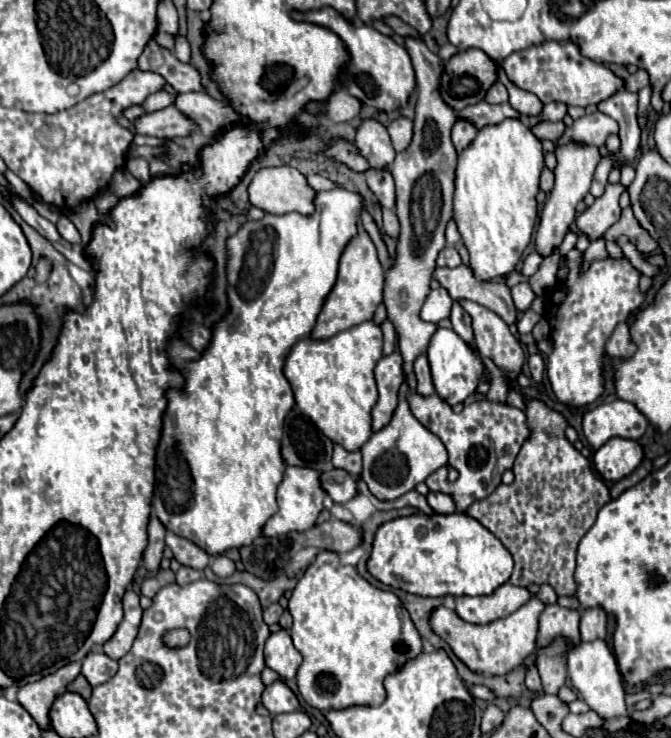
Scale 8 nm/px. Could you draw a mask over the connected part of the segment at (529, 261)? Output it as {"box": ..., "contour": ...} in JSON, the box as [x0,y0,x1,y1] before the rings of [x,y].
{"box":[520,250,542,276],"contour":[[[534,250],[534,252],[530,252],[530,254],[524,258],[524,262],[522,262],[522,270],[520,270],[520,272],[522,272],[524,276],[532,276],[532,274],[536,274],[540,262],[542,262],[542,256]]]}

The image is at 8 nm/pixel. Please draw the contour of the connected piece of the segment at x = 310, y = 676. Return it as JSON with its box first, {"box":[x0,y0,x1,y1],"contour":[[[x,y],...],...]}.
{"box":[288,550,422,710],"contour":[[[322,550],[306,568],[288,600],[294,618],[290,636],[304,656],[298,668],[298,690],[318,710],[342,710],[354,704],[384,702],[384,678],[422,652],[422,642],[398,596],[372,586],[354,566],[342,566],[340,556]]]}

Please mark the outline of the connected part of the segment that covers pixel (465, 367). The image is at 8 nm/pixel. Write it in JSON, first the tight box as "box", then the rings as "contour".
{"box":[428,328,484,406],"contour":[[[436,328],[428,344],[428,362],[430,362],[436,394],[450,406],[464,402],[472,392],[476,392],[484,376],[484,362],[478,350],[466,340],[462,340],[452,328]]]}

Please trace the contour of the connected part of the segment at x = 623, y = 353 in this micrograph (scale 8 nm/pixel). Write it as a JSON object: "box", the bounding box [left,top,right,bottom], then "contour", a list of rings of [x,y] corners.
{"box":[606,324,636,360],"contour":[[[618,324],[614,334],[610,336],[610,340],[606,342],[606,354],[610,358],[616,356],[620,360],[628,360],[634,356],[634,352],[636,352],[636,344],[632,344],[628,324]]]}

